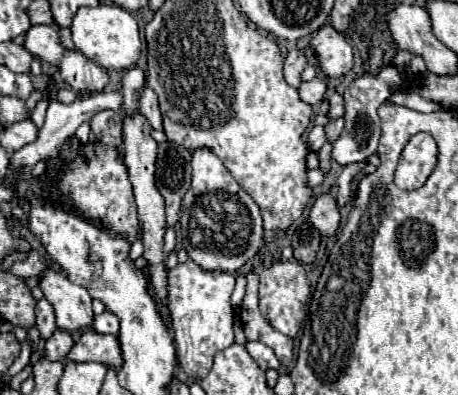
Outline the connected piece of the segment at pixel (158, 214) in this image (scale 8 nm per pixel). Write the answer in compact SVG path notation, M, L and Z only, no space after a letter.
M137 112L123 116L123 148L125 148L125 166L129 172L129 180L133 184L133 194L139 210L139 222L143 228L143 244L145 258L149 260L149 280L155 290L155 296L165 302L167 300L167 268L163 254L163 234L165 234L165 202L163 196L155 188L155 158L157 158L157 142L151 136L151 126L147 118Z

